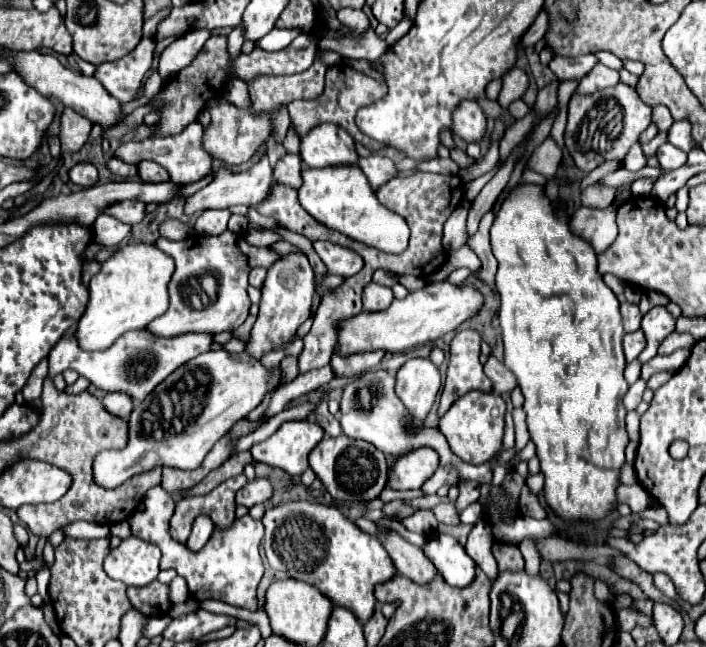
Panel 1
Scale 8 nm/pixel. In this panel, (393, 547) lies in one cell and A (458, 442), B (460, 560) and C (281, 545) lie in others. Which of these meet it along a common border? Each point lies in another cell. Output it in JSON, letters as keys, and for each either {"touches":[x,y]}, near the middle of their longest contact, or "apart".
{"A":"apart","B":{"touches":[431,561]},"C":{"touches":[388,554]}}

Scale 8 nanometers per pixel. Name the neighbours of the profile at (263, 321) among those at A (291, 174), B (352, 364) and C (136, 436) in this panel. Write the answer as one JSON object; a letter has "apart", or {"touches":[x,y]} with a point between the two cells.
{"A":"apart","B":"apart","C":{"touches":[251,355]}}

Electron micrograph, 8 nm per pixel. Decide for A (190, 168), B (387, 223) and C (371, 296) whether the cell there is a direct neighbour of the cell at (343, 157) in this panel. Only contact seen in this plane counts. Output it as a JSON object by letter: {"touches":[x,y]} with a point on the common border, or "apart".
{"A":"apart","B":{"touches":[329,166]},"C":"apart"}

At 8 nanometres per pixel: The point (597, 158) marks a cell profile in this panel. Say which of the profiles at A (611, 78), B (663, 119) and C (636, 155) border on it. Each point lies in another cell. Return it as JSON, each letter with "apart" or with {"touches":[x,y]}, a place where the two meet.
{"A":{"touches":[597,90]},"B":{"touches":[650,115]},"C":{"touches":[628,149]}}

